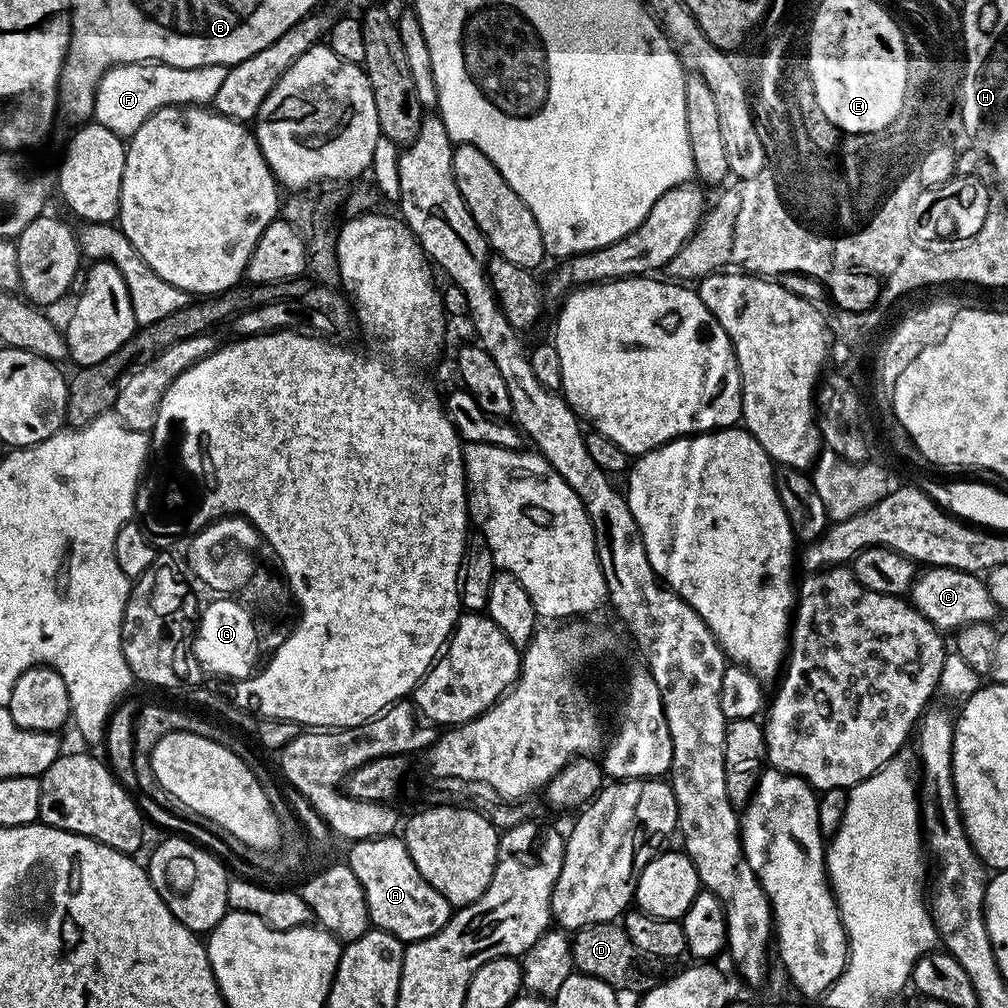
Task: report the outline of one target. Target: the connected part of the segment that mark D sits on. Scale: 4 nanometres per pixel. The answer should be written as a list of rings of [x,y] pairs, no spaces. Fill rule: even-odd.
[[[619,923],[591,924],[579,929],[571,937],[572,967],[583,976],[593,976],[606,982],[612,988],[623,990],[629,988],[635,994],[643,994],[656,987],[665,979],[665,961],[654,954],[646,954],[646,950],[638,950],[634,942],[626,934],[626,930]]]

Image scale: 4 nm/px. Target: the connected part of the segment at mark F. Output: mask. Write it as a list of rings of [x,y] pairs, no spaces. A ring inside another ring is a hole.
[[[117,64],[108,69],[96,91],[95,123],[106,126],[121,138],[131,138],[138,126],[160,108],[204,106],[218,94],[228,68],[222,64],[201,68],[175,68],[169,64]]]

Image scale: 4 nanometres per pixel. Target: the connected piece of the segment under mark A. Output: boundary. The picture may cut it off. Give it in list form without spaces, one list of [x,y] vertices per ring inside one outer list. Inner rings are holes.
[[[395,835],[379,836],[376,839],[357,840],[346,857],[350,870],[354,870],[354,878],[364,891],[368,919],[375,927],[384,932],[394,934],[400,940],[411,942],[430,938],[446,926],[446,922],[454,911],[451,904],[422,874],[418,874],[418,866],[410,858],[403,839]]]

